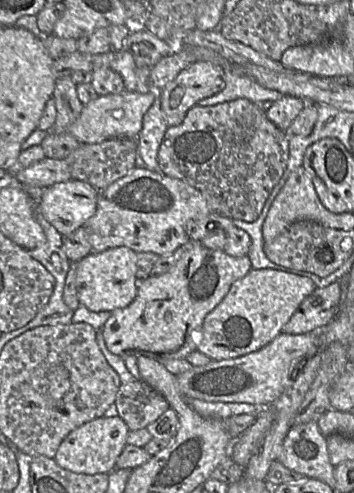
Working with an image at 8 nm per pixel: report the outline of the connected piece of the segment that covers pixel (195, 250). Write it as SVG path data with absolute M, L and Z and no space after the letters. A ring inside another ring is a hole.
M188 240L182 248L182 256L171 269L164 274L138 281L135 299L128 306L111 312L101 328L101 334L112 354L120 357L145 356L158 362L185 358L197 349L198 335L205 316L221 302L231 285L252 269L248 255L232 257L221 250L208 249L200 241L194 240Z

